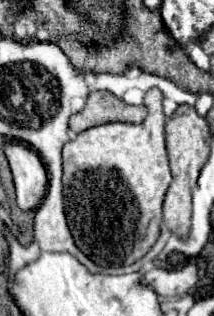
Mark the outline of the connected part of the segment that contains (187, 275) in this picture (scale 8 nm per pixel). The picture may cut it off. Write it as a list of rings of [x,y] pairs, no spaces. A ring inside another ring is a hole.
[[[185,264],[183,268],[175,268],[175,270],[153,268],[149,272],[143,272],[139,282],[143,286],[153,288],[161,296],[177,296],[197,284],[197,266]]]

